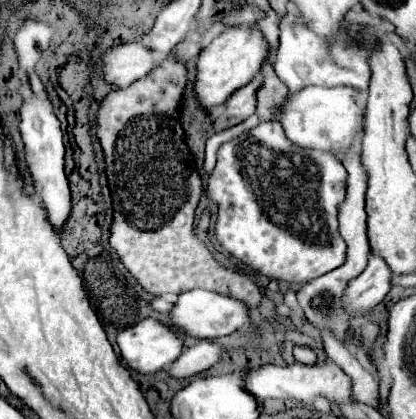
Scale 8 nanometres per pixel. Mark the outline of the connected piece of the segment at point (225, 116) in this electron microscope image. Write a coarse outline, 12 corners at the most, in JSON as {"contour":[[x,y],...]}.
{"contour":[[254,77],[226,101],[214,119],[214,131],[230,129],[254,113],[256,89]]}

